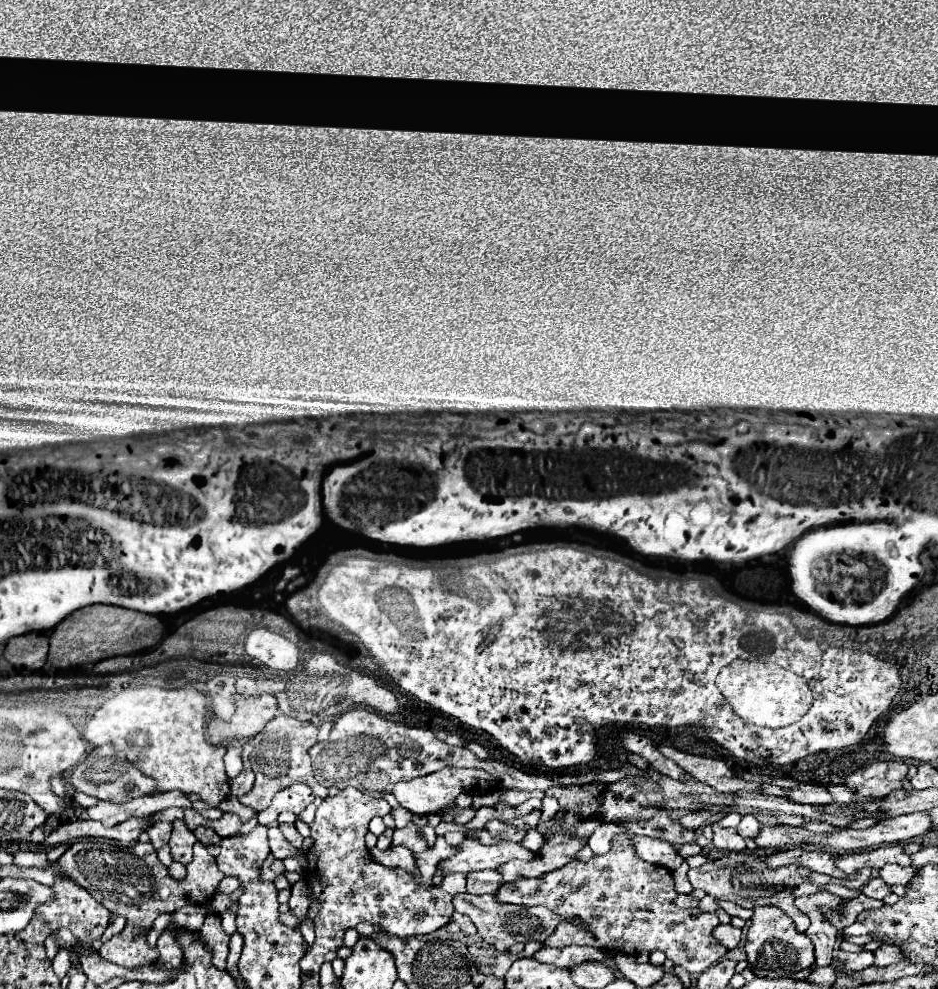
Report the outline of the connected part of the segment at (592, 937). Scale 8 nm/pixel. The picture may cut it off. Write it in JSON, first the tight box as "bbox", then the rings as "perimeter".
{"bbox":[497,833,727,973],"perimeter":[[[619,833],[611,841],[611,851],[605,855],[593,855],[589,861],[571,861],[565,867],[545,873],[535,879],[519,879],[513,883],[503,883],[497,891],[497,901],[501,903],[515,903],[515,905],[543,905],[557,915],[563,917],[577,917],[591,927],[591,933],[581,931],[573,925],[559,925],[555,933],[545,941],[547,947],[567,947],[567,945],[591,945],[605,953],[625,953],[625,955],[639,955],[641,951],[663,951],[667,959],[675,965],[683,965],[689,973],[703,973],[707,967],[715,965],[727,953],[727,947],[721,943],[713,943],[713,927],[719,925],[715,913],[697,913],[695,909],[677,909],[671,901],[677,897],[673,889],[673,877],[669,869],[647,863],[635,855],[633,843],[627,835]]]}

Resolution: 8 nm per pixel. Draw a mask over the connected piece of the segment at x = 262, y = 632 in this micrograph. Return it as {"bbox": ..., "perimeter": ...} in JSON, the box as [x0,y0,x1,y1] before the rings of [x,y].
{"bbox":[245,627,299,671],"perimeter":[[[257,627],[247,635],[245,651],[249,657],[275,671],[291,671],[297,667],[299,659],[299,651],[289,639],[265,627]]]}

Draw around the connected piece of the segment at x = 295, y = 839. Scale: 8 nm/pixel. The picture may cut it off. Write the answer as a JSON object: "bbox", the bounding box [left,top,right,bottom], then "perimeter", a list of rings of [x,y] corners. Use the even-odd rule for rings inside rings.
{"bbox":[279,823,303,847],"perimeter":[[[281,823],[281,825],[279,825],[279,829],[281,829],[281,833],[285,835],[285,839],[287,839],[293,847],[301,847],[303,837],[297,833],[295,825],[291,825],[291,823]]]}

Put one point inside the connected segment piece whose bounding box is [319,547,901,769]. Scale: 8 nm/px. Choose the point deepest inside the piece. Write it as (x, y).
(439, 635)

